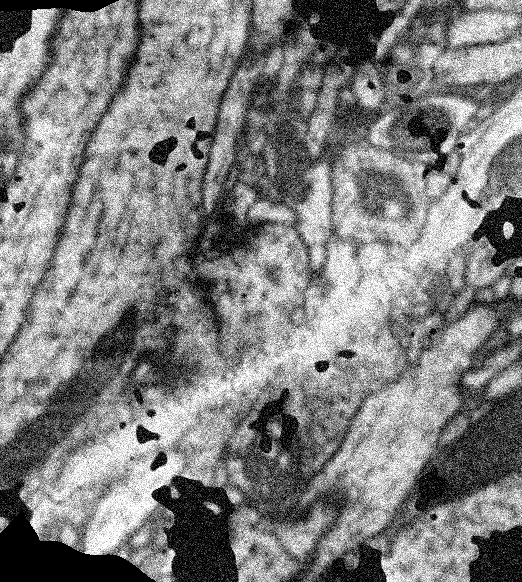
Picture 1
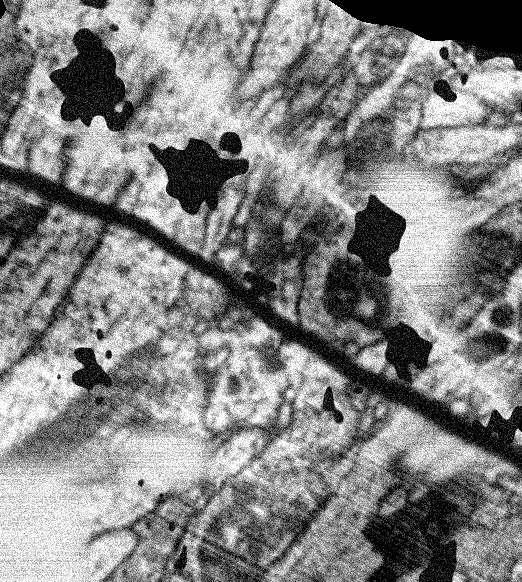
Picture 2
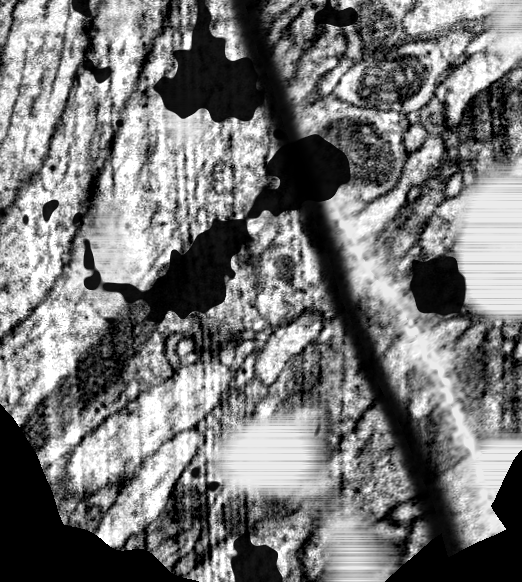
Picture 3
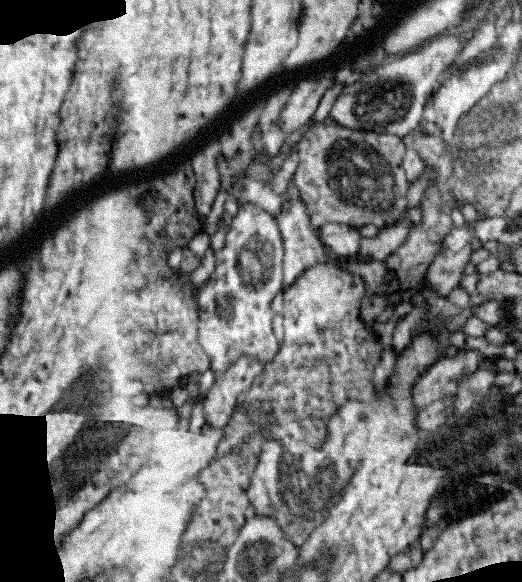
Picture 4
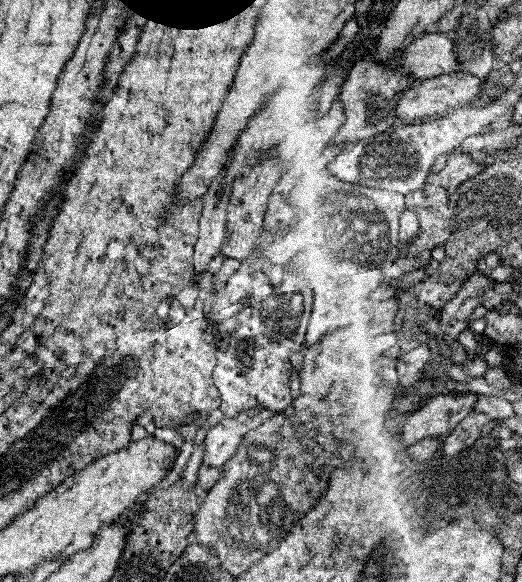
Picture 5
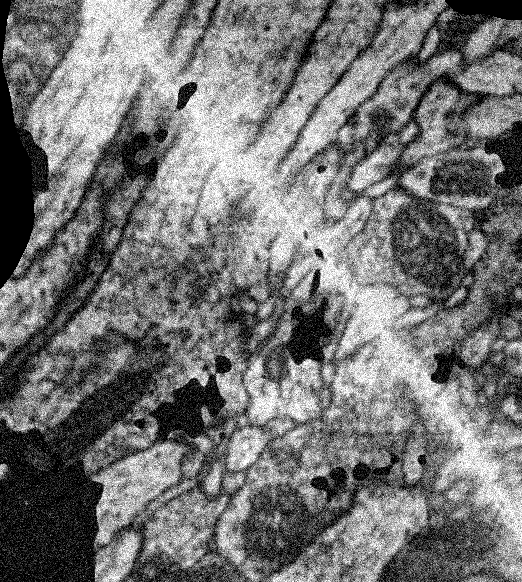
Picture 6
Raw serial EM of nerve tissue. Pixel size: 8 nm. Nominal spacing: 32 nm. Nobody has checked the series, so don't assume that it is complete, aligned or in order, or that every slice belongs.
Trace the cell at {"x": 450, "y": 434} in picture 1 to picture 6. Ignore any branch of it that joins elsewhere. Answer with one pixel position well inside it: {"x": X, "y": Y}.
{"x": 461, "y": 490}

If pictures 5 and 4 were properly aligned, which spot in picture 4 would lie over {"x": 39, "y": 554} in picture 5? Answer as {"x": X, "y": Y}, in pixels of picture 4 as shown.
{"x": 96, "y": 572}

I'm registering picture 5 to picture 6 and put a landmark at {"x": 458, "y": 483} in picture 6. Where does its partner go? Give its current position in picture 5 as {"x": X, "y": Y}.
{"x": 425, "y": 438}

